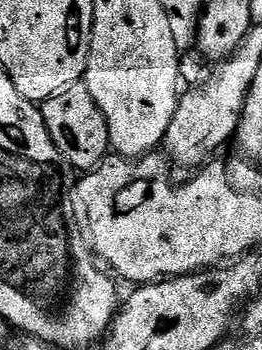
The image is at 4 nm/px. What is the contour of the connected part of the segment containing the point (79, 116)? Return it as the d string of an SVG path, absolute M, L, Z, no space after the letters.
M77 82L61 94L46 99L41 110L53 145L57 145L72 168L79 170L80 167L80 172L86 173L108 158L111 142L107 122L101 109L97 109L97 101L93 101L93 93L89 93L86 82Z

